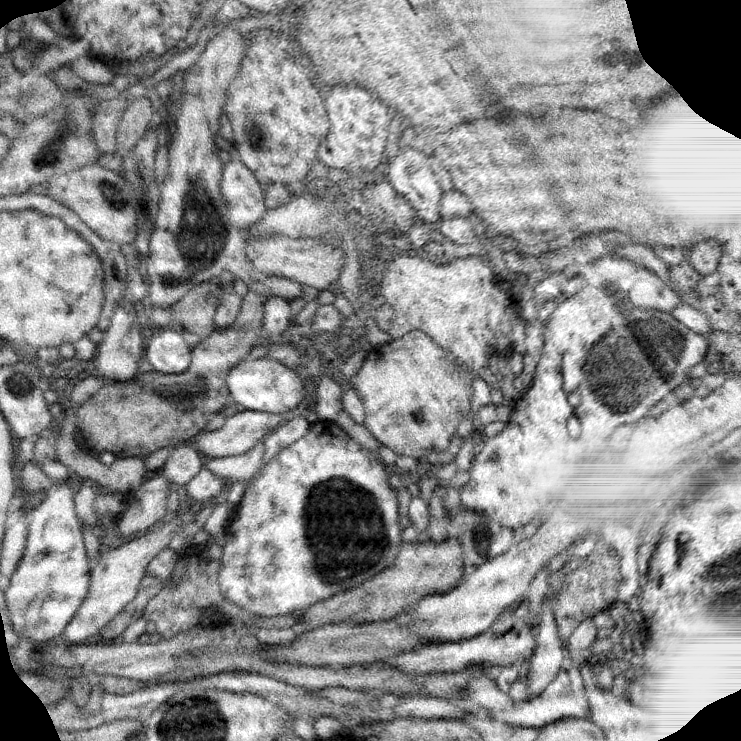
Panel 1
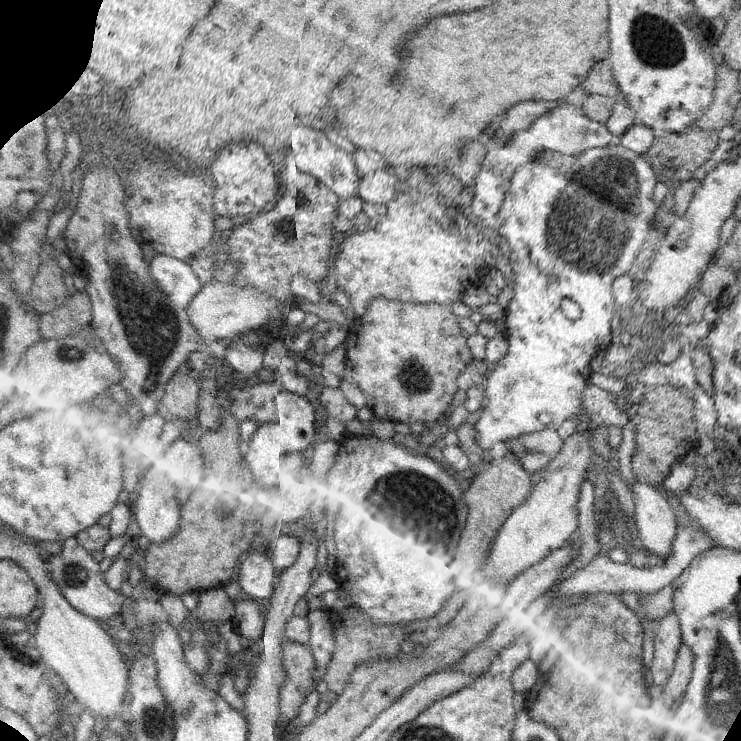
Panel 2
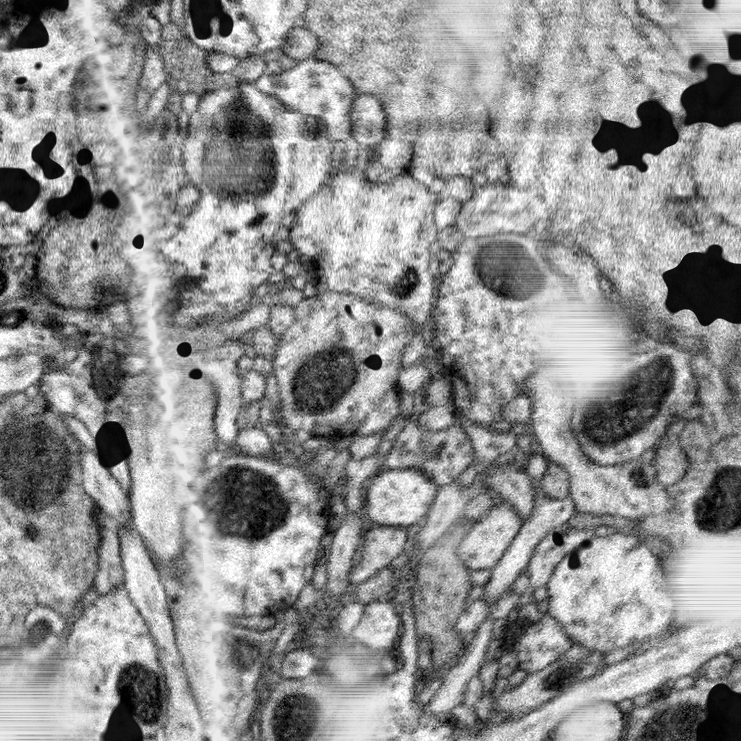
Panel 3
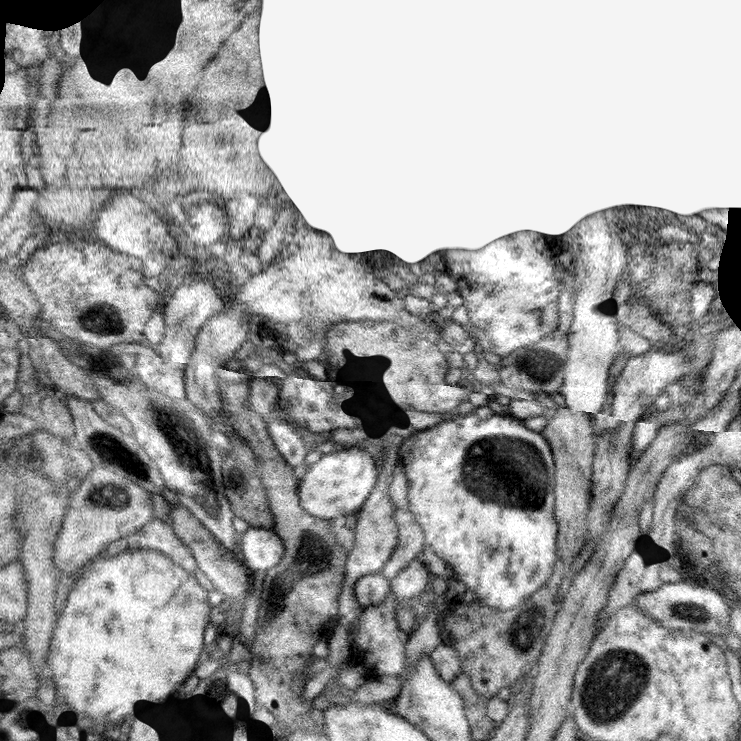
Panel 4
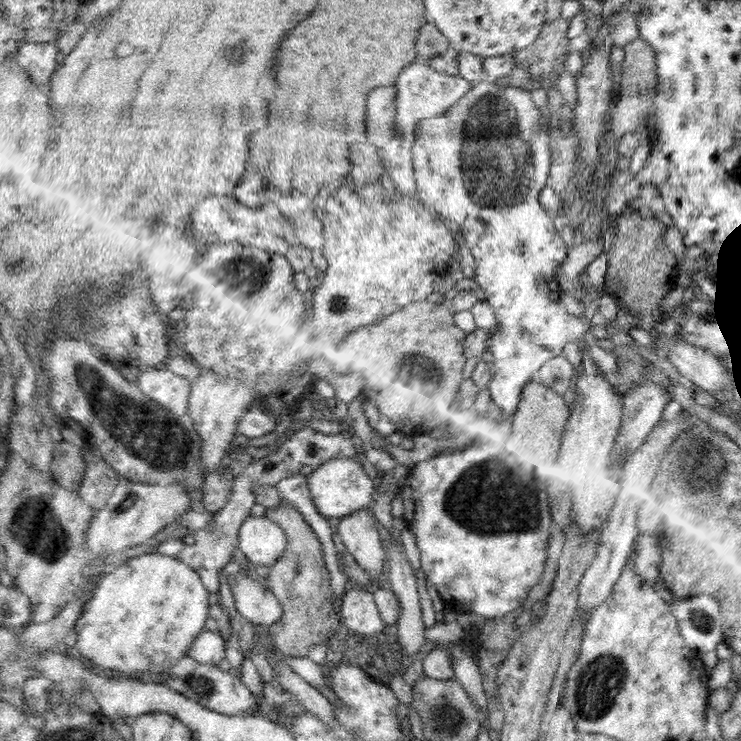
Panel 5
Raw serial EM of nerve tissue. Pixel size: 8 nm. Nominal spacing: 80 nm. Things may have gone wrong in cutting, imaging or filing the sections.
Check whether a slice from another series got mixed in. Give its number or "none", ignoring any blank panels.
none

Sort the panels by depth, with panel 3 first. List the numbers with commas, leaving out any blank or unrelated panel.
3, 5, 2, 1, 4

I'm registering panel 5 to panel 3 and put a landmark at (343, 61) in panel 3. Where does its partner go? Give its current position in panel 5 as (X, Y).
(394, 59)

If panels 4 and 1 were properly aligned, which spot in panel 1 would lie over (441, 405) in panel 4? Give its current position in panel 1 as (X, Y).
(381, 433)

